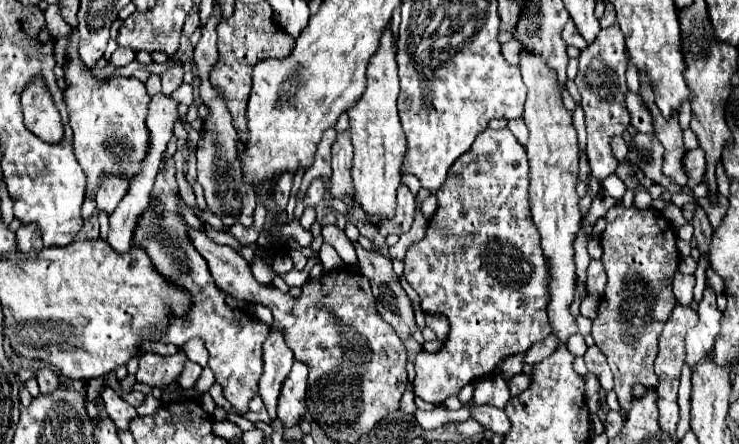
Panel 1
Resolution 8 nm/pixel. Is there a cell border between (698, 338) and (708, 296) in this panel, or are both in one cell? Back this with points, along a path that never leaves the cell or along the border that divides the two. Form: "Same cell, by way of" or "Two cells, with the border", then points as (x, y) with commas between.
Same cell, by way of (710, 329), (706, 311)

